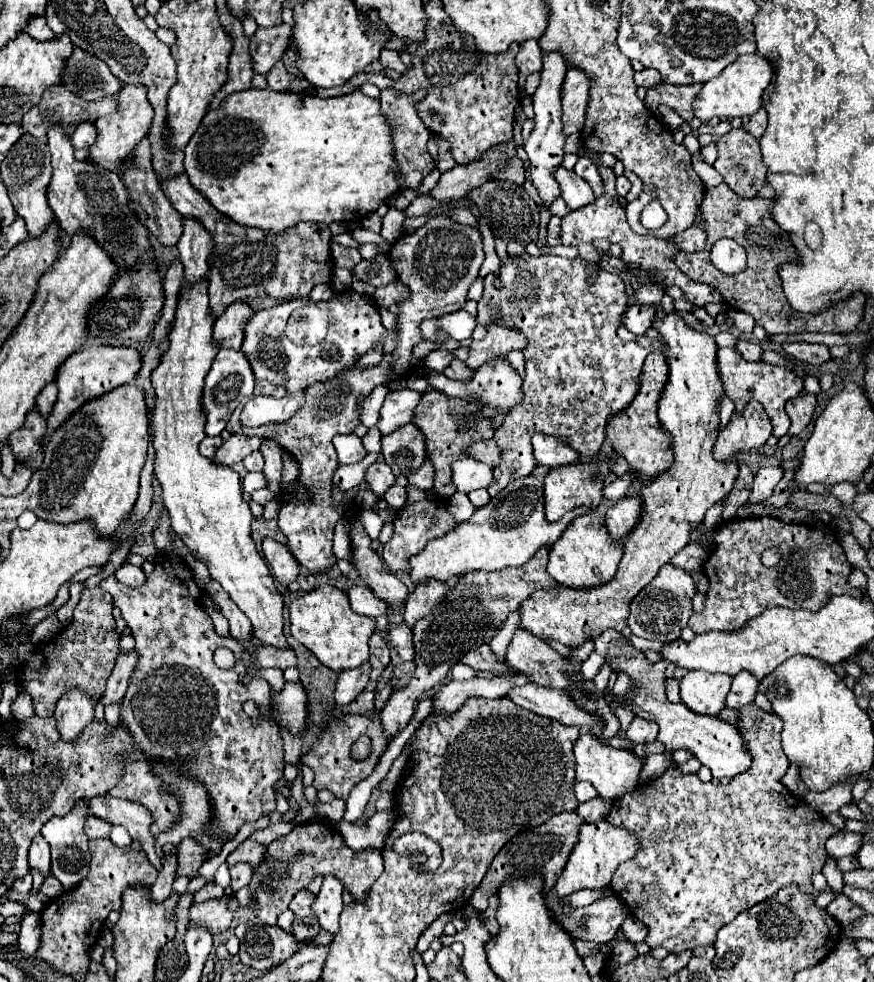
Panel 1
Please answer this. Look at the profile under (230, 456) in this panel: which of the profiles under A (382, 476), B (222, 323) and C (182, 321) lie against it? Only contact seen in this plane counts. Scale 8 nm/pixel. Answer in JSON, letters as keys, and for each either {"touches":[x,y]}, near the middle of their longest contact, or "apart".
{"A":"apart","B":"apart","C":{"touches":[221,463]}}

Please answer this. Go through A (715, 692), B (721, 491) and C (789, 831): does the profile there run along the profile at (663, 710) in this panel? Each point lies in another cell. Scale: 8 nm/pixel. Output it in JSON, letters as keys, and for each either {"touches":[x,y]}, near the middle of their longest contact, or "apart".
{"A":{"touches":[697,712]},"B":{"touches":[615,630]},"C":{"touches":[749,752]}}

